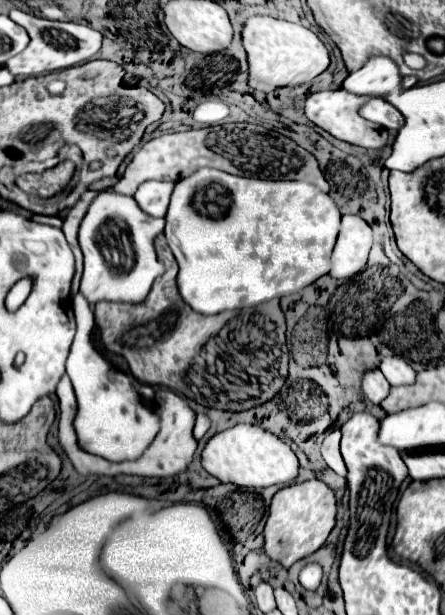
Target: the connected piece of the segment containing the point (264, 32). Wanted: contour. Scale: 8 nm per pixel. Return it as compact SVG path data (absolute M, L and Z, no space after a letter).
M252 16L242 28L242 46L248 60L248 86L260 92L272 92L282 86L300 86L310 82L330 64L330 56L320 38L300 26L272 16Z

